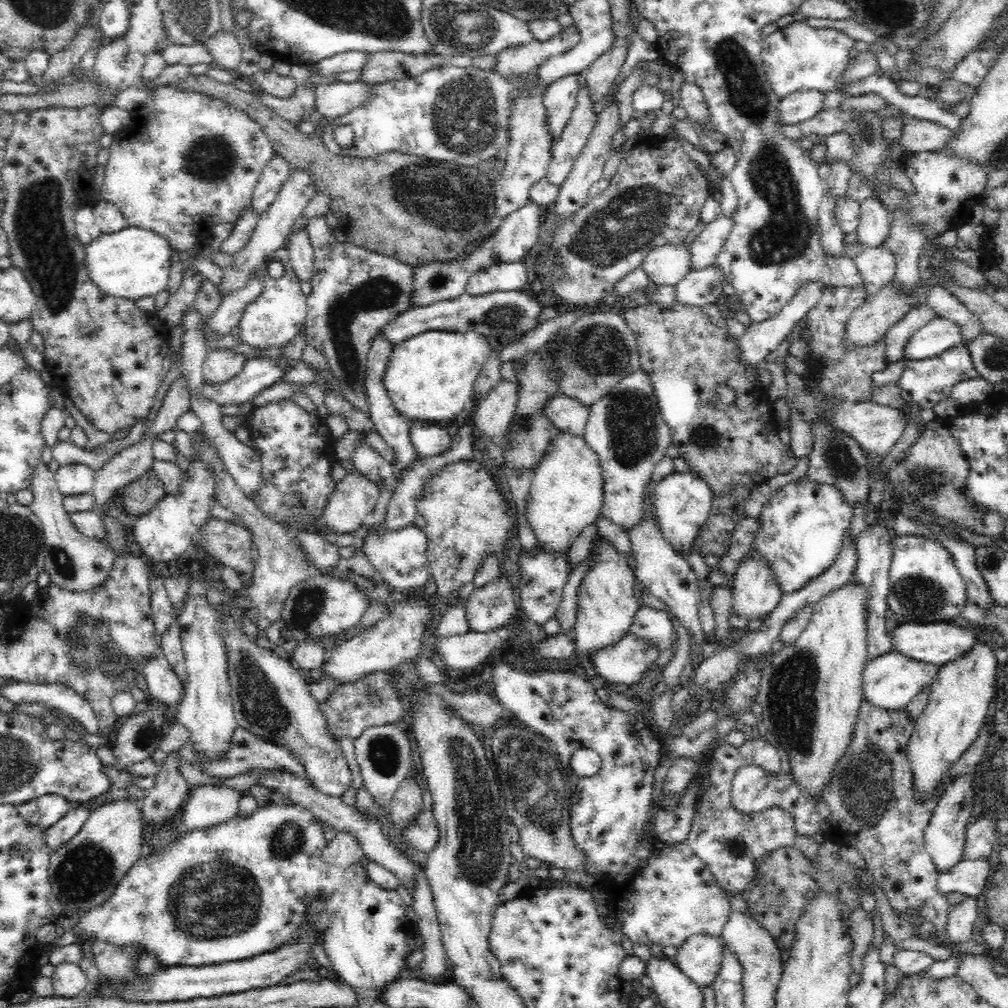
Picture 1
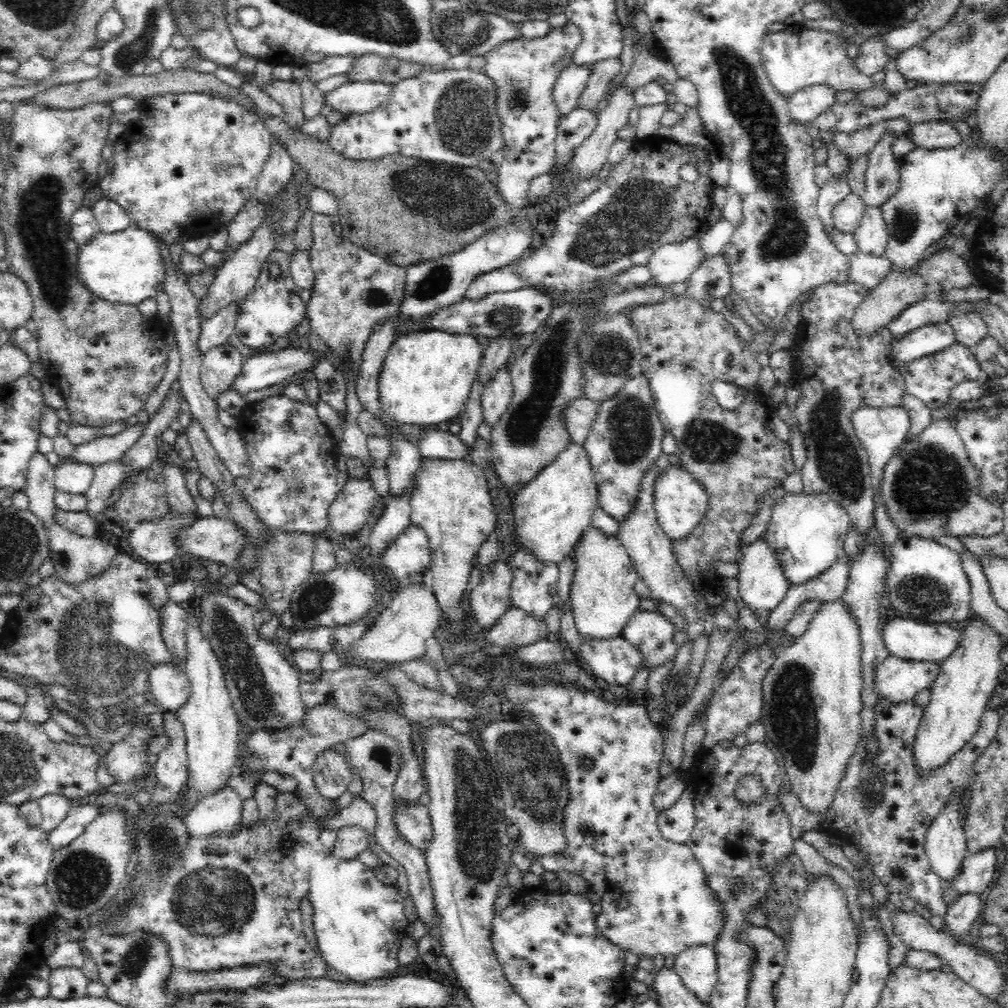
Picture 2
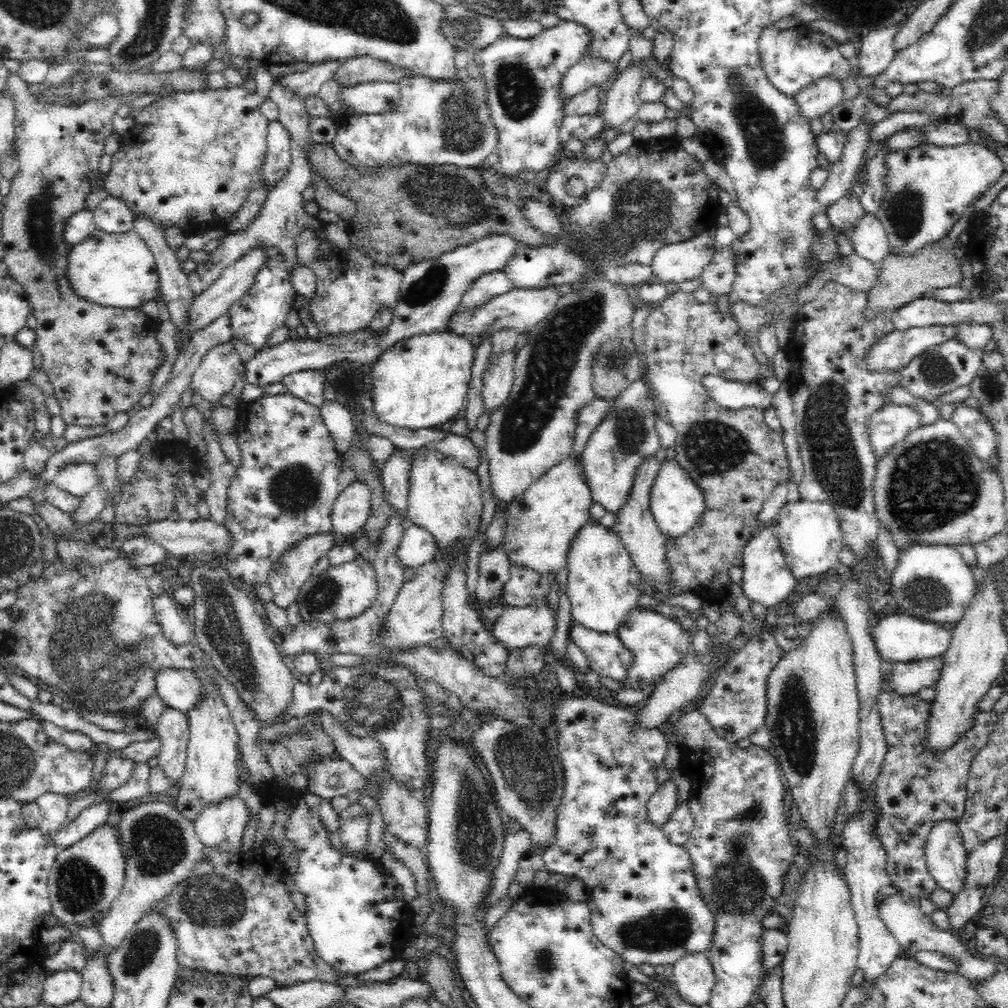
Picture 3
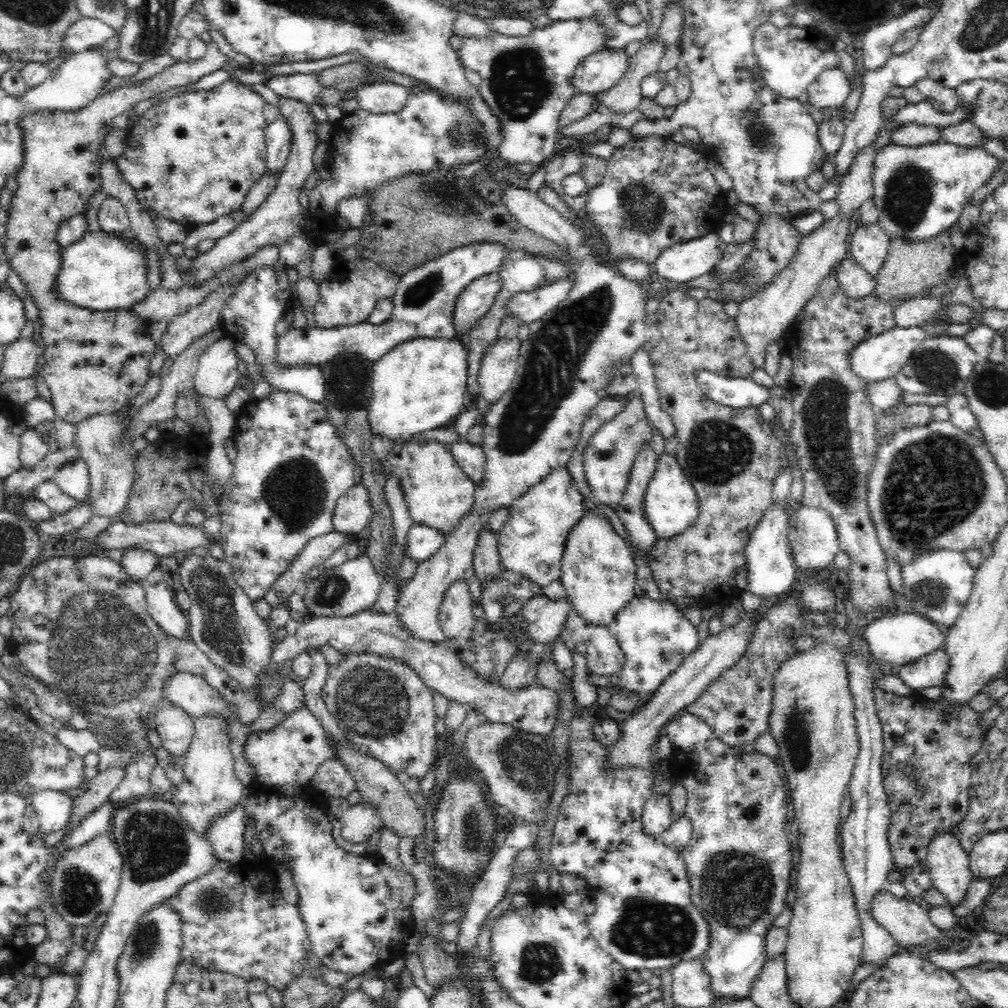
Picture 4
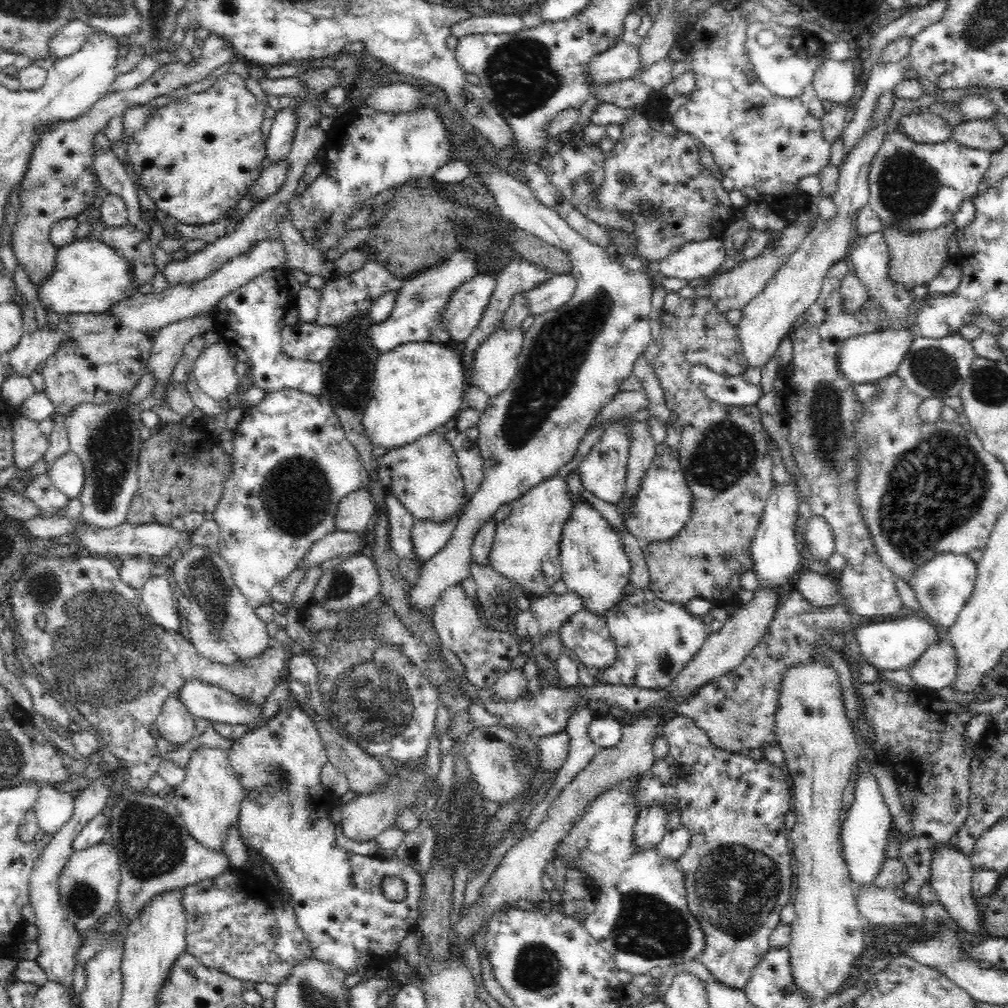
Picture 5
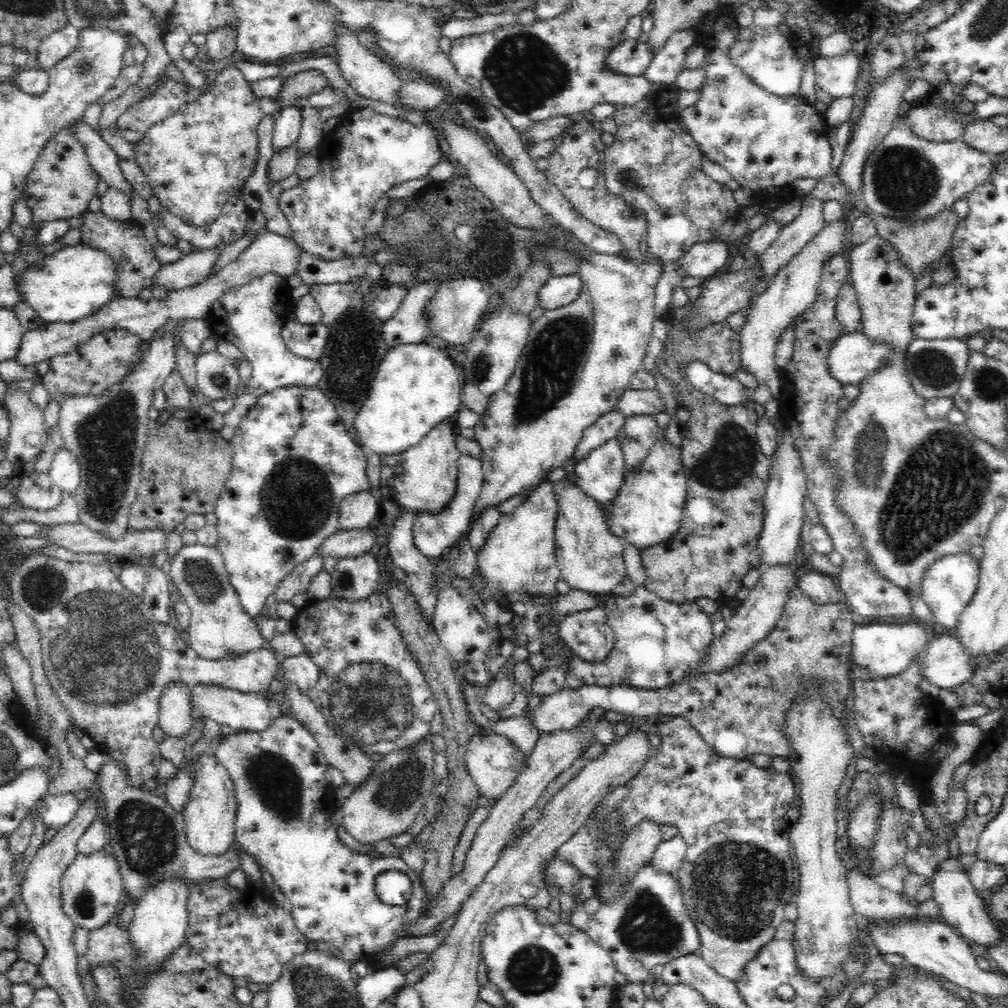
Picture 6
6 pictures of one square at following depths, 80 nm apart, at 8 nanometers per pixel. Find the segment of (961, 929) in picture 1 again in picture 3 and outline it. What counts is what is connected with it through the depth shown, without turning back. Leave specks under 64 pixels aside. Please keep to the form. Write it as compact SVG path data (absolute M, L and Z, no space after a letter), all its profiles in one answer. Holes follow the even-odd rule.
M963 888L954 897L952 904L945 908L951 928L960 931L982 910L983 895L984 888Z

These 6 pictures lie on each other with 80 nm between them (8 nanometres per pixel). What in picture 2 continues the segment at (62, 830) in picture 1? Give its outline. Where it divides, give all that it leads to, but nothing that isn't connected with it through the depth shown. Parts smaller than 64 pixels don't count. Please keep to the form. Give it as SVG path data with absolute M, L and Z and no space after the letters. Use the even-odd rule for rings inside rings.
M73 805L68 815L56 825L56 828L47 833L47 842L55 851L60 850L82 834L84 828L98 814L100 814L100 810L94 805L77 805L77 807Z

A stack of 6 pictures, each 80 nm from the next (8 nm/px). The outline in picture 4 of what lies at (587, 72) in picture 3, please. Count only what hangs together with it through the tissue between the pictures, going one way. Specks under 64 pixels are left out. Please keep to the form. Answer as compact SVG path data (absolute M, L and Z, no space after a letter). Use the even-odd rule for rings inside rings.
M598 50L576 65L569 82L575 92L598 95L617 83L627 69L628 60L625 50L620 50L616 54Z

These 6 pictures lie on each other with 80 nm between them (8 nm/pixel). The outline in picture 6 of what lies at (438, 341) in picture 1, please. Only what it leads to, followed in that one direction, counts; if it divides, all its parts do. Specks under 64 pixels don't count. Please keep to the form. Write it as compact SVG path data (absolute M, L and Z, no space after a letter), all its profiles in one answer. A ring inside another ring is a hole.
M425 343L401 344L388 349L379 362L370 394L354 420L360 441L379 456L398 454L416 446L434 426L456 416L462 404L462 386L463 374L445 349Z

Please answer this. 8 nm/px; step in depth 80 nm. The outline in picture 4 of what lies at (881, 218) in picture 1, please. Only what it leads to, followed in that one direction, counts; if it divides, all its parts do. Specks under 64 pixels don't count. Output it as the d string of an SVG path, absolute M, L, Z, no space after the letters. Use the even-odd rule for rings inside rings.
M860 224L851 235L850 256L875 278L886 260L892 239L879 224Z

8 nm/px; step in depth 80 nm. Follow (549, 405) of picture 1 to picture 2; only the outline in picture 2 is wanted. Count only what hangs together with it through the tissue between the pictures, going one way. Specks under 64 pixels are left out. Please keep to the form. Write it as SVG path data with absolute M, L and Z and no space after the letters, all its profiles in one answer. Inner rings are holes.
M584 397L568 401L559 414L559 419L569 434L569 438L583 444L586 440L591 420L595 415L595 408L600 402L592 402Z

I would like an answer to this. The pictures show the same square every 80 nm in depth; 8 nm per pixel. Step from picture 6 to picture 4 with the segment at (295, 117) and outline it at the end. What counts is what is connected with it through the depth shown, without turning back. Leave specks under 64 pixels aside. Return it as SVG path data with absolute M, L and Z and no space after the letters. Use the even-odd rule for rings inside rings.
M282 117L267 125L265 130L265 174L281 174L291 151L291 132Z

